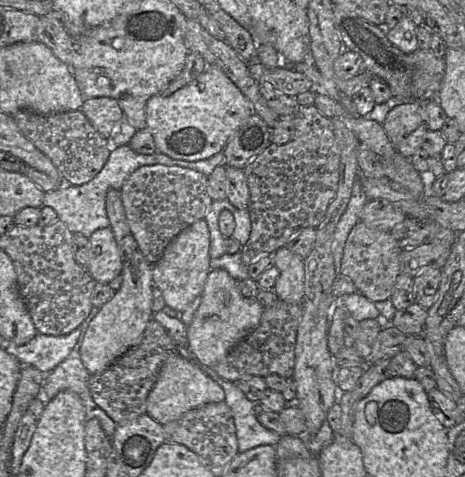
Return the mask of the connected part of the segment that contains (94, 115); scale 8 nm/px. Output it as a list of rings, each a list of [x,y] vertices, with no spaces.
[[[109,97],[85,99],[80,110],[93,128],[105,139],[112,137],[118,124],[124,118],[118,102]]]

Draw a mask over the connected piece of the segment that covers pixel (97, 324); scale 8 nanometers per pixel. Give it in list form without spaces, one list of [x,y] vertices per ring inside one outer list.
[[[110,189],[106,194],[106,212],[122,261],[122,284],[114,296],[101,306],[89,323],[80,347],[84,367],[91,375],[109,368],[120,356],[142,340],[143,332],[153,317],[152,266],[141,253],[126,219],[120,191]]]

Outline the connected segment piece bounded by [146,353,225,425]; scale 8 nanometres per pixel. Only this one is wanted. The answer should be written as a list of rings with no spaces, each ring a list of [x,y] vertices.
[[[180,353],[171,356],[160,370],[146,401],[146,414],[161,425],[181,418],[187,412],[209,403],[225,402],[222,387],[195,362]]]

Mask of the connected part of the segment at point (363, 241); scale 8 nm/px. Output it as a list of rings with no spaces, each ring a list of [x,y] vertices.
[[[359,221],[349,233],[343,249],[340,275],[348,277],[358,293],[373,303],[390,299],[393,287],[400,272],[400,255],[396,240],[390,232],[367,227]]]

